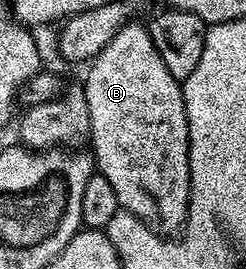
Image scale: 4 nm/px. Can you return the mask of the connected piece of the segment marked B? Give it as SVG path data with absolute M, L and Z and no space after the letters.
M147 24L123 25L106 43L106 47L87 66L88 78L82 81L90 111L90 148L95 168L114 187L120 207L161 234L172 235L183 230L188 219L190 195L190 159L188 158L188 120L181 82L166 71L154 39L150 39Z

